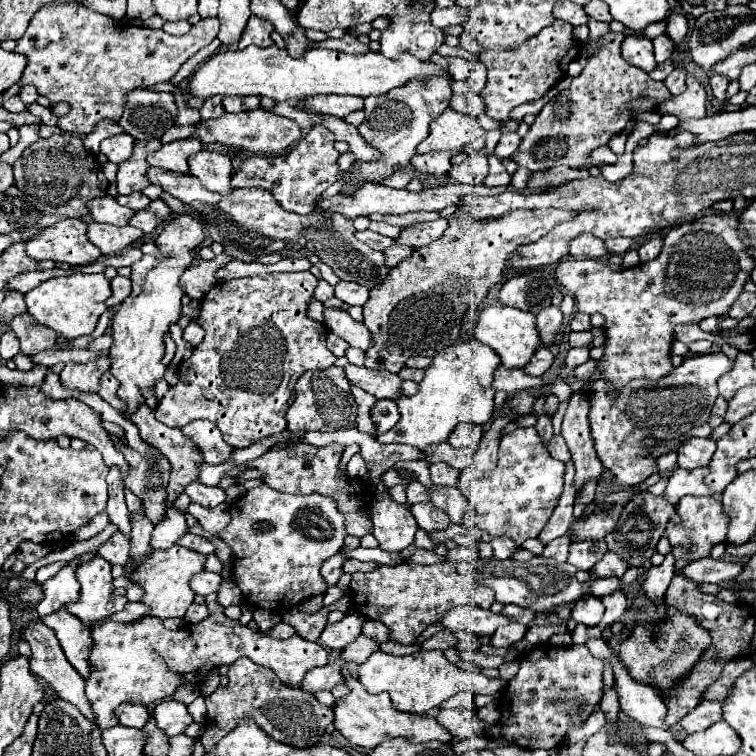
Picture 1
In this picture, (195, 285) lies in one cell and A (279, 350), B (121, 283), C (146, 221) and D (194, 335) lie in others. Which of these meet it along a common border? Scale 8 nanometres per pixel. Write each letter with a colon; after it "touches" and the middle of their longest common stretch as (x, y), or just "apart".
A: touches (208, 291)
B: apart
C: apart
D: apart

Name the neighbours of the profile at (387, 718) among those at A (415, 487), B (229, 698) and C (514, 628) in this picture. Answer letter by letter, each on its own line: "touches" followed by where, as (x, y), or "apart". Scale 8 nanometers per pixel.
A: apart
B: touches (333, 713)
C: apart

